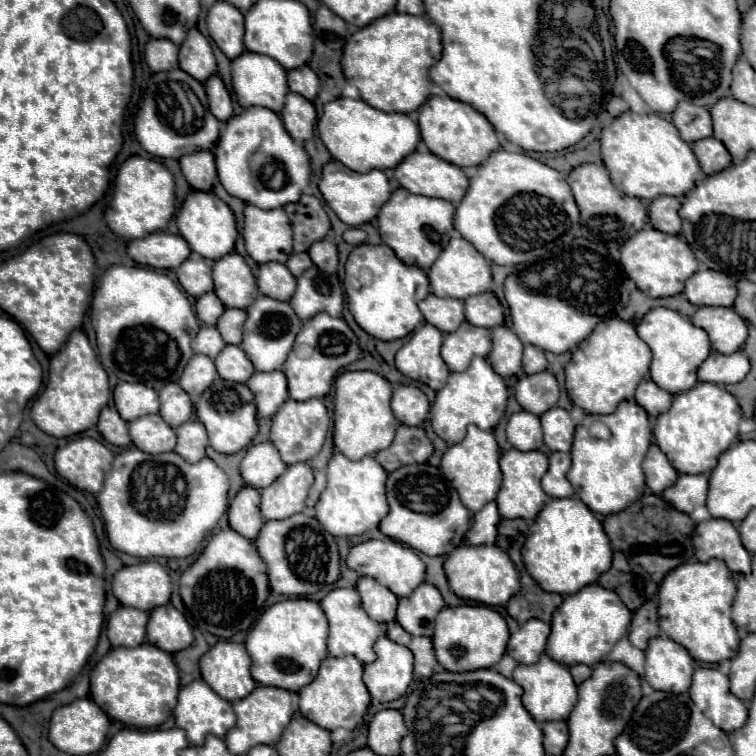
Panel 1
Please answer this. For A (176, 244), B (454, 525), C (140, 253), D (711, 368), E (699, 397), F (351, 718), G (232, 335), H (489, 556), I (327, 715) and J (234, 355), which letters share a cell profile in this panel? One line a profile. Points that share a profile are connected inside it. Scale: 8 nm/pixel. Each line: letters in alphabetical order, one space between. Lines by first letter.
A C
B
D
E
F I
G
H
J

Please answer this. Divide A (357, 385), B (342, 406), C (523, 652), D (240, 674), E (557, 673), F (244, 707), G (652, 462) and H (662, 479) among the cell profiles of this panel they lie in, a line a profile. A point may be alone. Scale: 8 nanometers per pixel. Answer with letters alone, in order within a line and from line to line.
A B
C
D
E
F
G H

